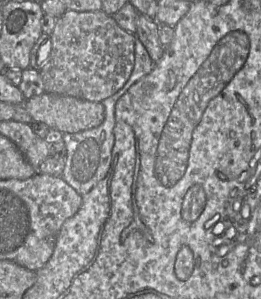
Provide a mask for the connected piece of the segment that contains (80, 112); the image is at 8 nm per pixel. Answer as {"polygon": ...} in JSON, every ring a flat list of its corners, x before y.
{"polygon":[[46,92,25,99,23,106,34,121,43,122,62,133,77,133,98,127,105,118,101,102]]}

